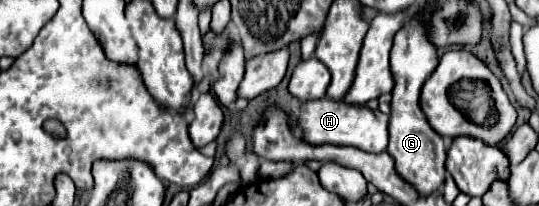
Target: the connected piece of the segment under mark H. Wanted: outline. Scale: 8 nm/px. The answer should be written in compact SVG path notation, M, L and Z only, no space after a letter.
M317 99L317 101L305 101L299 107L299 125L303 131L303 139L309 145L351 145L365 151L381 153L387 149L387 121L389 117L385 113L371 111L365 105L349 105L343 101L333 99Z

